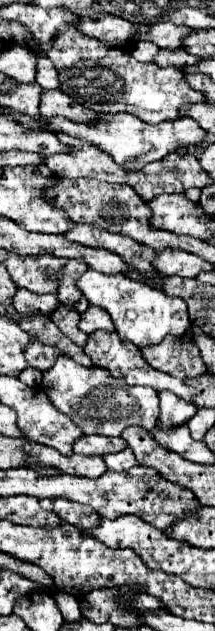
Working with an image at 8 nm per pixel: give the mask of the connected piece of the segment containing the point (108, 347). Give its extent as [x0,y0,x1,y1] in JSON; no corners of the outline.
[84,332,196,404]

